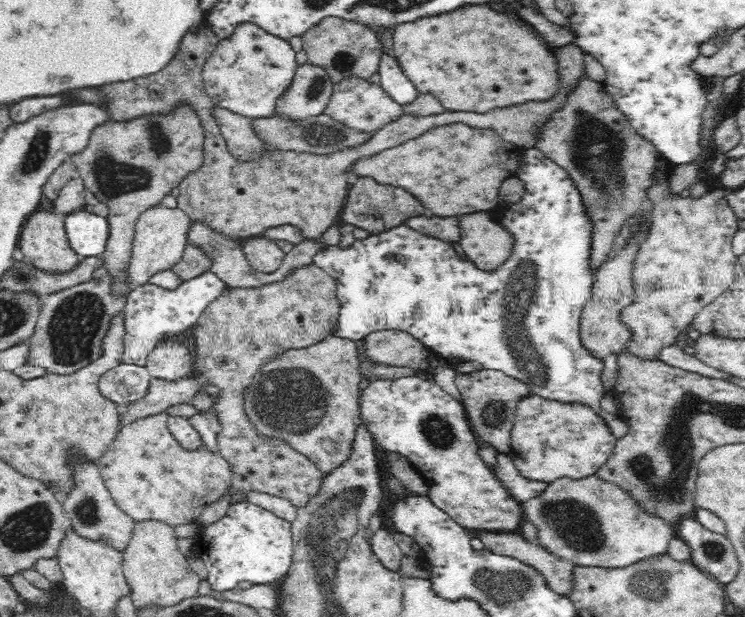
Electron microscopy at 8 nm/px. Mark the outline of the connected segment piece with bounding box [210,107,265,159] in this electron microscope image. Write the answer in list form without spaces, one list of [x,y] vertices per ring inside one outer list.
[[[211,108],[211,117],[217,122],[222,136],[227,140],[232,155],[240,159],[248,159],[257,152],[258,148],[265,147],[250,130],[249,119],[232,114],[223,108]]]

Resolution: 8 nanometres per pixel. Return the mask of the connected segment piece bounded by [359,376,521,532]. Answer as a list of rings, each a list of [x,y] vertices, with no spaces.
[[[380,377],[361,391],[359,411],[363,427],[374,443],[410,459],[418,472],[428,481],[428,498],[458,524],[473,530],[515,532],[521,520],[520,505],[505,494],[505,490],[493,479],[489,466],[478,457],[479,440],[463,419],[464,408],[452,400],[432,380],[401,377],[390,380]]]

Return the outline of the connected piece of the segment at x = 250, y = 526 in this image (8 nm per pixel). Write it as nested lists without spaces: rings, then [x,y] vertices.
[[[247,500],[236,502],[224,518],[202,526],[192,548],[207,570],[212,591],[232,590],[239,582],[274,586],[287,571],[292,549],[291,522]]]

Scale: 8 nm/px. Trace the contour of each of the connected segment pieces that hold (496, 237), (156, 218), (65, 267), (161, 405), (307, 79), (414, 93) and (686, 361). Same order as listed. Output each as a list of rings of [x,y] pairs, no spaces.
[[[489,212],[462,213],[454,217],[460,245],[480,268],[493,269],[507,257],[512,239],[495,223]]]
[[[161,202],[144,209],[138,224],[135,225],[134,246],[132,260],[130,260],[130,275],[132,281],[138,285],[146,283],[149,274],[168,269],[178,262],[189,243],[188,234],[191,231],[193,220],[180,208],[168,208]]]
[[[40,210],[28,220],[23,234],[20,236],[19,246],[24,254],[24,260],[29,266],[46,276],[71,275],[86,257],[78,254],[70,244],[66,232],[64,218],[51,212]]]
[[[196,376],[194,380],[152,380],[150,390],[148,390],[148,394],[142,400],[122,408],[121,418],[123,424],[151,415],[152,413],[162,412],[171,404],[187,403],[197,391],[197,387],[198,380],[196,380]]]
[[[306,61],[298,65],[292,88],[279,103],[283,116],[304,118],[320,115],[333,93],[334,80],[327,69]]]
[[[384,54],[380,62],[380,82],[402,107],[412,107],[420,96],[420,89],[400,68],[397,61]]]
[[[672,343],[672,346],[662,348],[660,352],[655,354],[655,358],[668,367],[685,372],[699,373],[700,375],[708,377],[721,378],[722,380],[729,377],[714,368],[710,368],[710,366],[706,366],[703,362],[696,360],[687,350],[683,351],[682,348],[678,348],[675,343]]]

